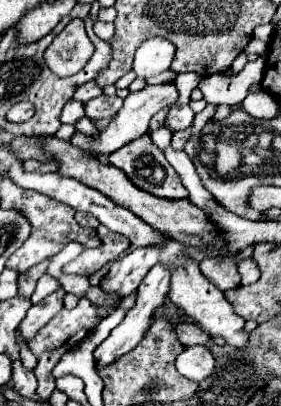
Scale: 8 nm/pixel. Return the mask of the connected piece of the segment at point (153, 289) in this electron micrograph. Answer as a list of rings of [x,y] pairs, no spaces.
[[[154,265],[148,275],[144,277],[144,281],[140,283],[138,287],[138,299],[136,299],[136,305],[126,313],[126,317],[122,319],[122,323],[118,327],[112,329],[110,337],[94,351],[94,359],[96,359],[96,365],[98,367],[106,367],[108,363],[114,363],[118,357],[122,357],[124,353],[132,351],[146,335],[146,329],[152,325],[152,319],[156,315],[156,311],[164,305],[166,297],[168,297],[168,291],[170,291],[170,271],[164,267],[164,265]]]

